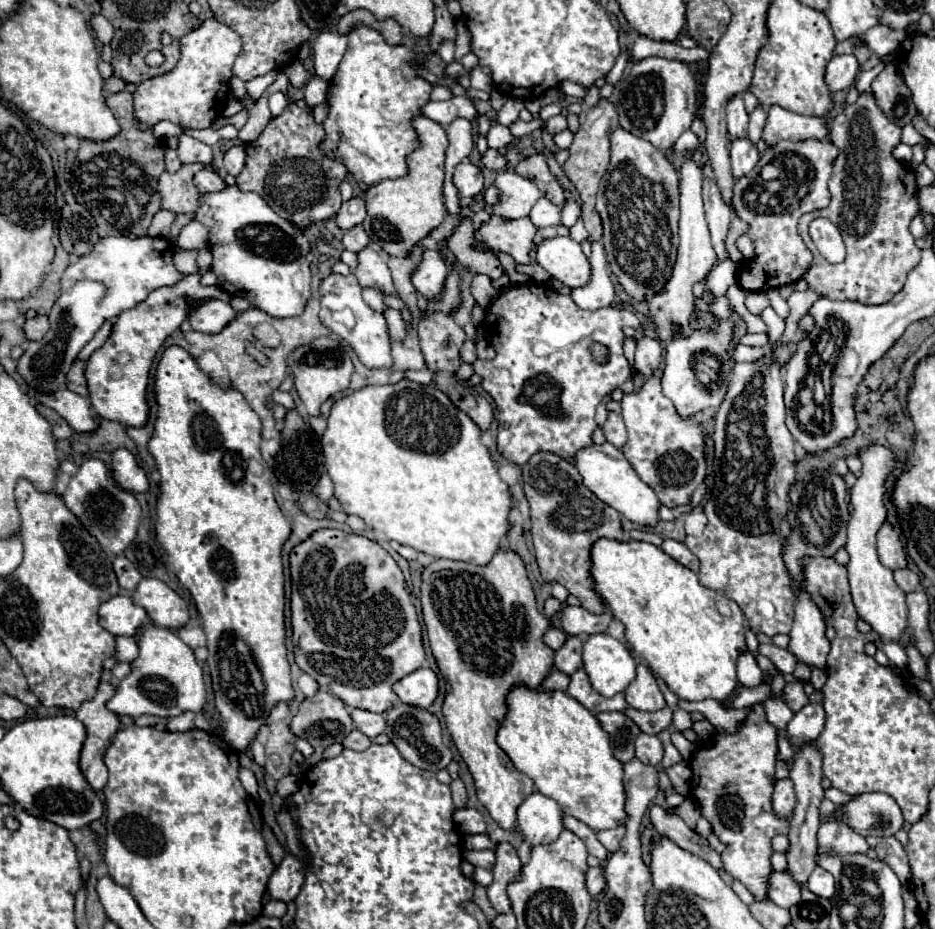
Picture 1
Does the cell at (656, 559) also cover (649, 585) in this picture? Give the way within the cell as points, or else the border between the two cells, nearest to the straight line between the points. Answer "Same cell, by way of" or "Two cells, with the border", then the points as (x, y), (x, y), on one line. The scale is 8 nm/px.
Same cell, by way of (652, 572)

